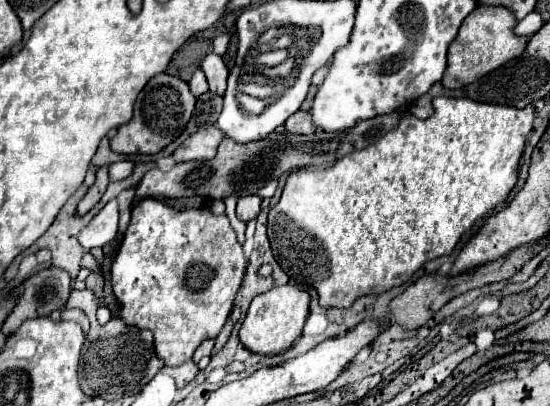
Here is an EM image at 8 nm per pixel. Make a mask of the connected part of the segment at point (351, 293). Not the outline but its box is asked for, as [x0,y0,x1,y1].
[268,97,534,309]

